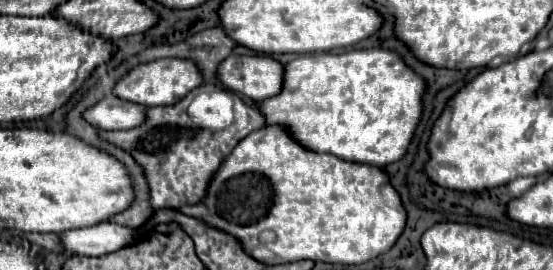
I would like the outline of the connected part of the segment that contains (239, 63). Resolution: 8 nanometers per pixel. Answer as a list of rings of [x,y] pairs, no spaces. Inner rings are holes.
[[[229,56],[217,66],[217,80],[227,90],[261,102],[281,90],[281,72],[283,64],[271,56]]]

